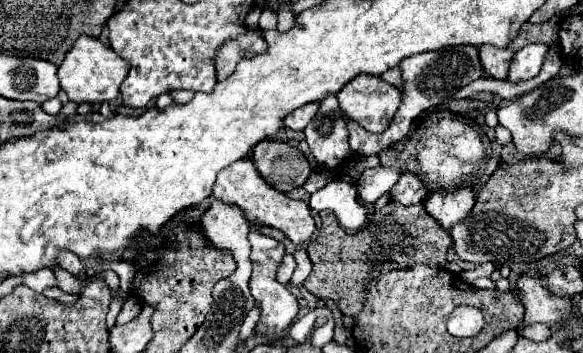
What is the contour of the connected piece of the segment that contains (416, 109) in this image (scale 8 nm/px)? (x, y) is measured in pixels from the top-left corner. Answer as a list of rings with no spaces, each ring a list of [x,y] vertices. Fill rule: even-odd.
[[[447,47],[443,51],[427,51],[427,53],[419,53],[419,55],[411,55],[407,59],[401,61],[401,73],[403,73],[403,103],[397,109],[389,129],[385,133],[369,133],[365,129],[361,129],[355,121],[347,121],[349,127],[349,143],[353,153],[357,155],[377,155],[381,149],[387,149],[389,145],[401,141],[413,121],[427,109],[441,105],[441,101],[445,97],[455,95],[461,87],[465,87],[467,83],[483,77],[483,69],[479,63],[479,53],[475,47]]]

